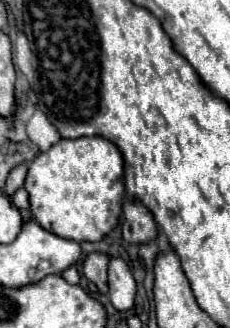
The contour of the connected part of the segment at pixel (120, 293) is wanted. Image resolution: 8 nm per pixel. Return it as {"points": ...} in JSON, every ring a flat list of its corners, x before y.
{"points":[[110,258,108,264,108,286,110,286,110,302,116,310,130,310,134,306,136,282,132,278,130,268,122,258]]}

